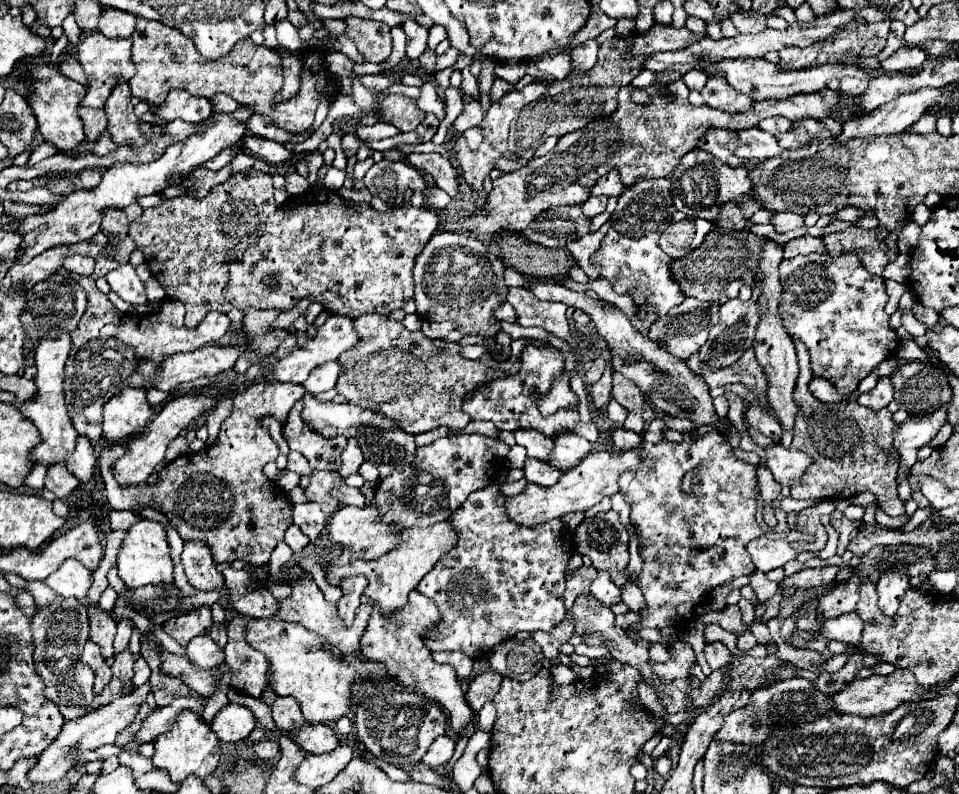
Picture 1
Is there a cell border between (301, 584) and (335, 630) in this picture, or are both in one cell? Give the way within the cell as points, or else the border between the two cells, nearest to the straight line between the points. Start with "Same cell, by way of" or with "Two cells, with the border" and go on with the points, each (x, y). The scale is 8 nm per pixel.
Same cell, by way of (313, 608)

